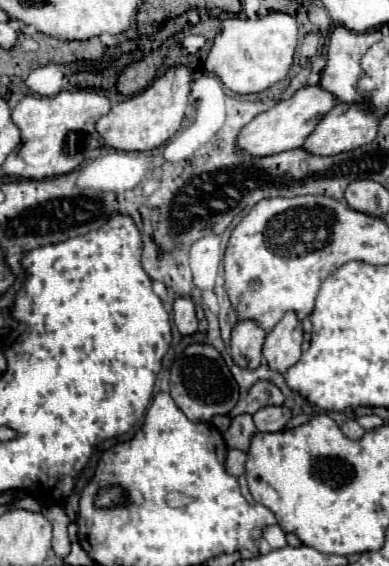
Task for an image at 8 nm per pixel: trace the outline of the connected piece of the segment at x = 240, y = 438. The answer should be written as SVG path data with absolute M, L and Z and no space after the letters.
M242 414L236 420L232 420L230 428L224 432L224 440L228 448L236 448L246 452L250 446L250 438L256 434L256 426L252 422L250 414Z

